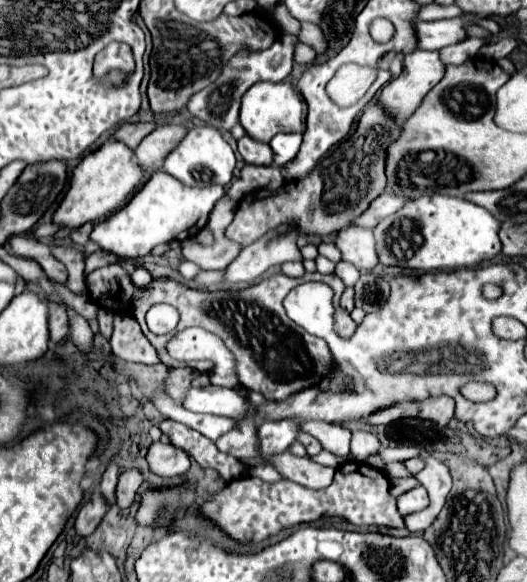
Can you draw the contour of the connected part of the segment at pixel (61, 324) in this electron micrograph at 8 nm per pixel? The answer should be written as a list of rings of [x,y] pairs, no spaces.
[[[55,303],[51,305],[51,319],[49,319],[49,327],[51,327],[51,341],[59,343],[61,339],[65,339],[69,335],[69,317],[67,317],[67,309]]]

